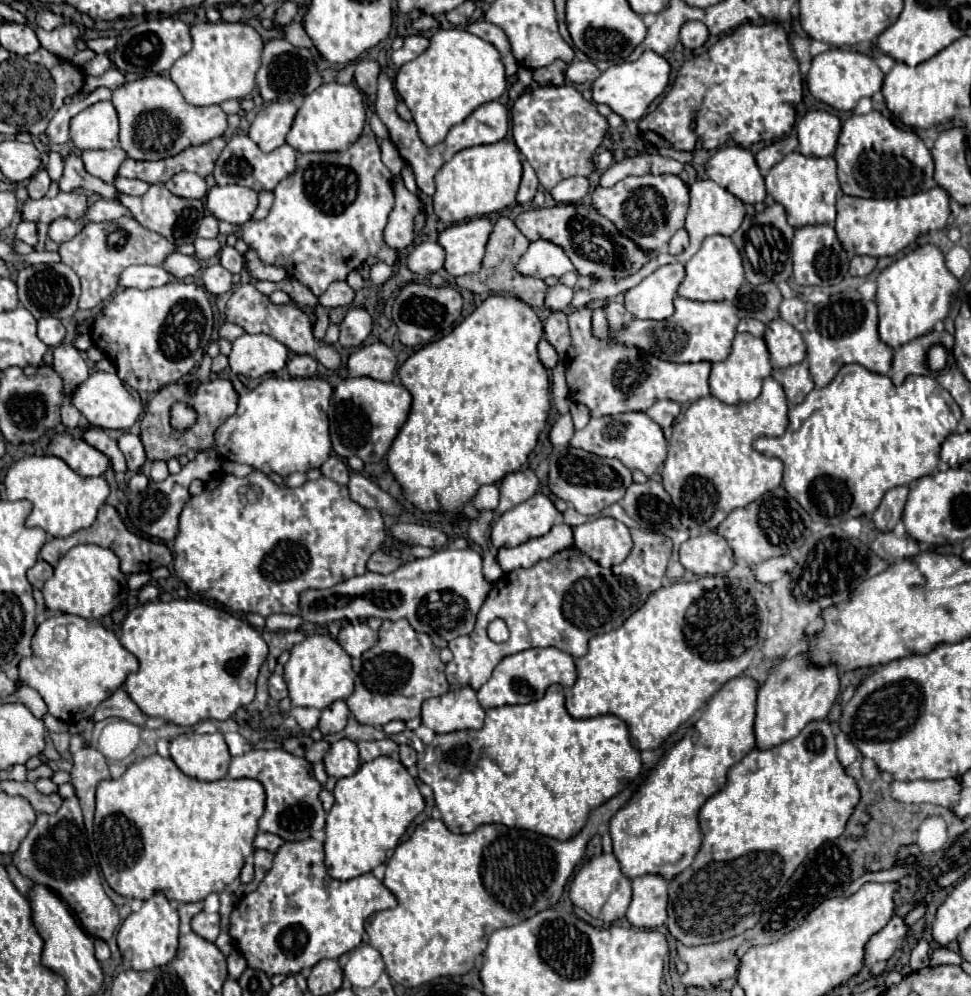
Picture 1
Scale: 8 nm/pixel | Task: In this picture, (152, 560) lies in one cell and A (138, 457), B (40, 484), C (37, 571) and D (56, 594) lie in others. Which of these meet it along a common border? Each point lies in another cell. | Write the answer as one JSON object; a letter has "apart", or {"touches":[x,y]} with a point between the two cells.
{"A":"apart","B":{"touches":[80,528]},"C":{"touches":[46,561]},"D":{"touches":[99,546]}}

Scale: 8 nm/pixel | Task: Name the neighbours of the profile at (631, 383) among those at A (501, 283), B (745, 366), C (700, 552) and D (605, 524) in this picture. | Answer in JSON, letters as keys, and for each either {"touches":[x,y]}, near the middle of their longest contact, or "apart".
{"A":"apart","B":{"touches":[708,379]},"C":"apart","D":"apart"}

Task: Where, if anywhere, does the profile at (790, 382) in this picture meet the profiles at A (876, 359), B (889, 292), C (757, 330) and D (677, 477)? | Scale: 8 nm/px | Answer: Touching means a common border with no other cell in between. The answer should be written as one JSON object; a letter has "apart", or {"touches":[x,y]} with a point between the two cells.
{"A":{"touches":[810,374]},"B":"apart","C":"apart","D":{"touches":[782,389]}}

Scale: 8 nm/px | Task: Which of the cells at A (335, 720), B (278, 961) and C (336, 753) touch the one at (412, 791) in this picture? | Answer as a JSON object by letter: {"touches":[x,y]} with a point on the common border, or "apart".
{"A":"apart","B":{"touches":[337,878]},"C":{"touches":[351,774]}}

